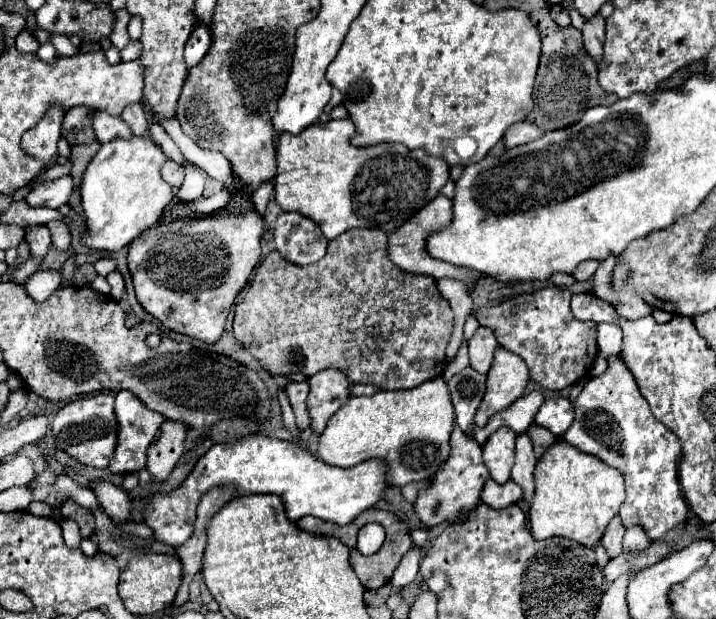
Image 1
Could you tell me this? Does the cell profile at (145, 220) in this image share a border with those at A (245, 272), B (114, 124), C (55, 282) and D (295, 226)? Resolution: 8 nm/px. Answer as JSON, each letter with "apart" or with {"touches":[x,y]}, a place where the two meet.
{"A":{"touches":[142,233]},"B":{"touches":[118,138]},"C":"apart","D":"apart"}

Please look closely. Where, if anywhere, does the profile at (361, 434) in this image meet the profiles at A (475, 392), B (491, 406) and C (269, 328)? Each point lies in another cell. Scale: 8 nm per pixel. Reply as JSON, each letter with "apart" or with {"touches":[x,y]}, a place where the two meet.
{"A":{"touches":[452,402]},"B":"apart","C":{"touches":[412,387]}}

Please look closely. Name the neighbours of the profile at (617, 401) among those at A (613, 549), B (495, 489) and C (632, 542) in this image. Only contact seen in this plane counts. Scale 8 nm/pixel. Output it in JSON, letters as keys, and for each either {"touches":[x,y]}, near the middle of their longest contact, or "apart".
{"A":{"touches":[620,523]},"B":"apart","C":{"touches":[643,529]}}

